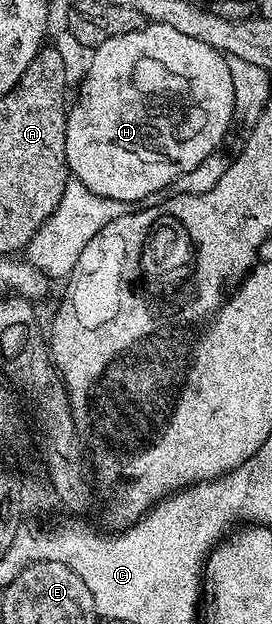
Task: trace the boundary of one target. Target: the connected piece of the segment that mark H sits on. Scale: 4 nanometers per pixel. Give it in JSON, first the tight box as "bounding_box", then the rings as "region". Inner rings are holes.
{"bounding_box":[66,22,234,205],"region":[[[147,22],[145,27],[136,33],[124,33],[120,37],[112,37],[98,47],[93,48],[89,56],[86,73],[77,88],[78,100],[69,104],[66,112],[66,165],[71,176],[83,183],[88,190],[105,199],[124,201],[131,205],[140,204],[140,195],[146,195],[155,188],[165,187],[166,179],[175,180],[180,173],[189,173],[209,155],[215,154],[222,147],[222,139],[231,131],[234,123],[232,78],[229,72],[229,61],[221,51],[212,49],[212,45],[204,45],[204,41],[196,41],[196,37],[188,37],[169,25]]]}

